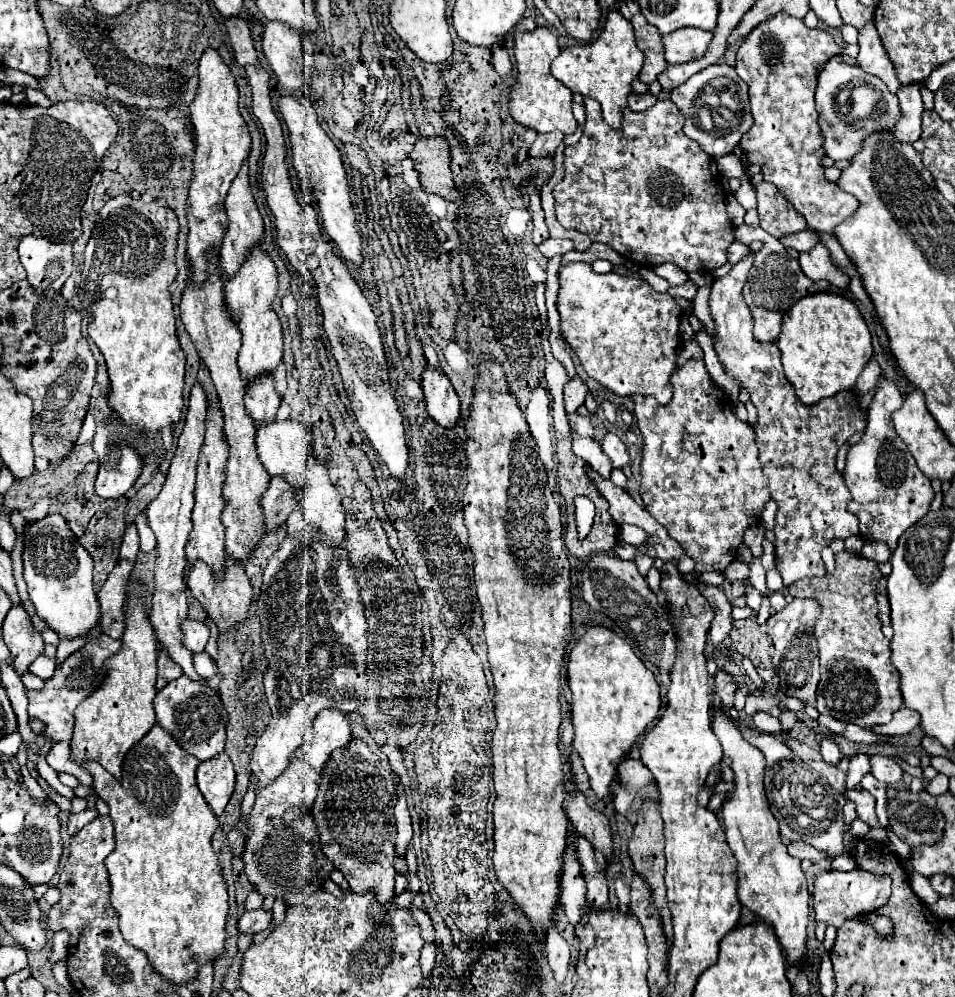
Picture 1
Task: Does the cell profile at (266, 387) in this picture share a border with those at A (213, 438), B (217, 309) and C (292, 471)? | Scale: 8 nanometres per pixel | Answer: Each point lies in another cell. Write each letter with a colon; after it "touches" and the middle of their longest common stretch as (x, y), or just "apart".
A: apart
B: touches (245, 410)
C: touches (265, 423)

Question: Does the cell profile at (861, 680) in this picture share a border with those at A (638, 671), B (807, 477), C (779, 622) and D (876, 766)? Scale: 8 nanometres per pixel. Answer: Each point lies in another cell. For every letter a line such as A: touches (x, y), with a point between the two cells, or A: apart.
A: apart
B: touches (805, 577)
C: touches (815, 641)
D: apart

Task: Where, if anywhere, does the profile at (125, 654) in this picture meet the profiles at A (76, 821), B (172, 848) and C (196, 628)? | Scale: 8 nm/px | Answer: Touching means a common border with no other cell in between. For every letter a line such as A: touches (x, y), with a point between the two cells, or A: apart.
A: apart
B: touches (122, 761)
C: apart

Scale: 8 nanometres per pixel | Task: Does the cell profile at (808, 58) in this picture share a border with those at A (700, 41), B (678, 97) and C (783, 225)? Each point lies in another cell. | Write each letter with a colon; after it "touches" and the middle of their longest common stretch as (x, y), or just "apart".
A: apart
B: touches (748, 100)
C: touches (788, 201)

